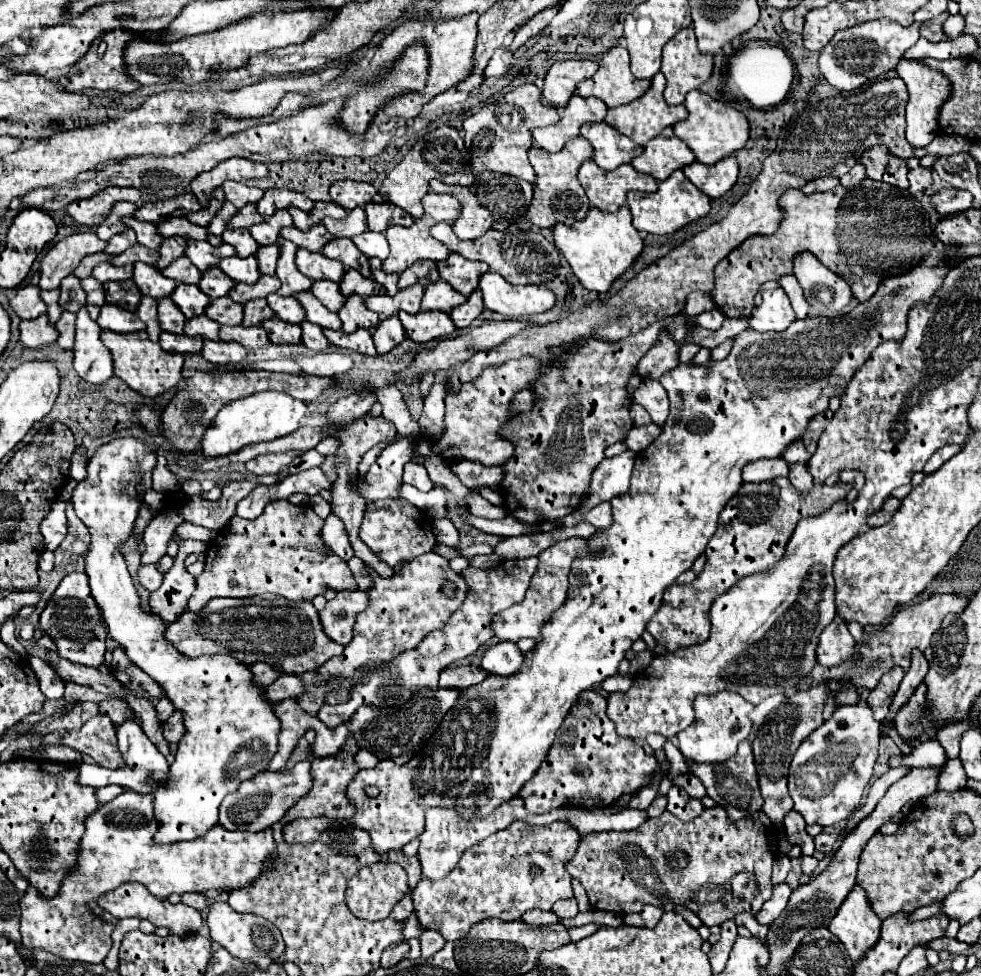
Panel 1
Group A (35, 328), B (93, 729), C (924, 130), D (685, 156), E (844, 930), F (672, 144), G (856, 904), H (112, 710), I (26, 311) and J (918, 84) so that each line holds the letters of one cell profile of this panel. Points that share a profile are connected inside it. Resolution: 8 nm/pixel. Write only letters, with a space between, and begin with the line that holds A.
A
B
C J
D F
E G
H
I

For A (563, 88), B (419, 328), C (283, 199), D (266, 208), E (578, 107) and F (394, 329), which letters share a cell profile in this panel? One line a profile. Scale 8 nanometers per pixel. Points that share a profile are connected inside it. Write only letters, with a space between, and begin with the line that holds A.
A
B
C D
E
F

